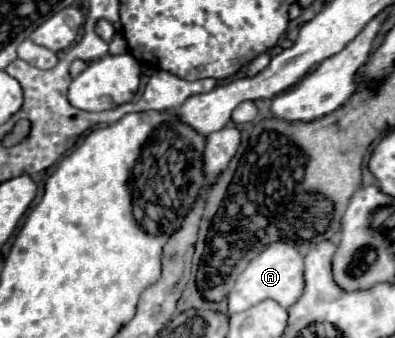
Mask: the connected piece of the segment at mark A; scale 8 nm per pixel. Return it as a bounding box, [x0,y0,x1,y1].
[228,242,304,312]

